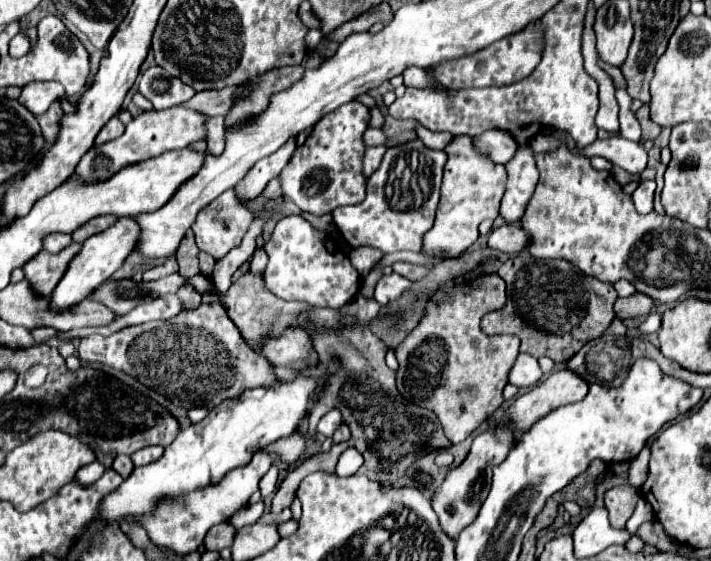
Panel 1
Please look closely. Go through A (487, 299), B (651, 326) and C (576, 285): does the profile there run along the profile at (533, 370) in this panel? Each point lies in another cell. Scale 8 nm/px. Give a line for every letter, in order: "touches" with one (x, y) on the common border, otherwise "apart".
A: touches (511, 368)
B: apart
C: touches (529, 354)

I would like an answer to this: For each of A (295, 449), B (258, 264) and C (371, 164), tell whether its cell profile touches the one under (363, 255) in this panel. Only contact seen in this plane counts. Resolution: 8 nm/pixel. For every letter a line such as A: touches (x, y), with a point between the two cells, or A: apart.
A: apart
B: apart
C: apart

